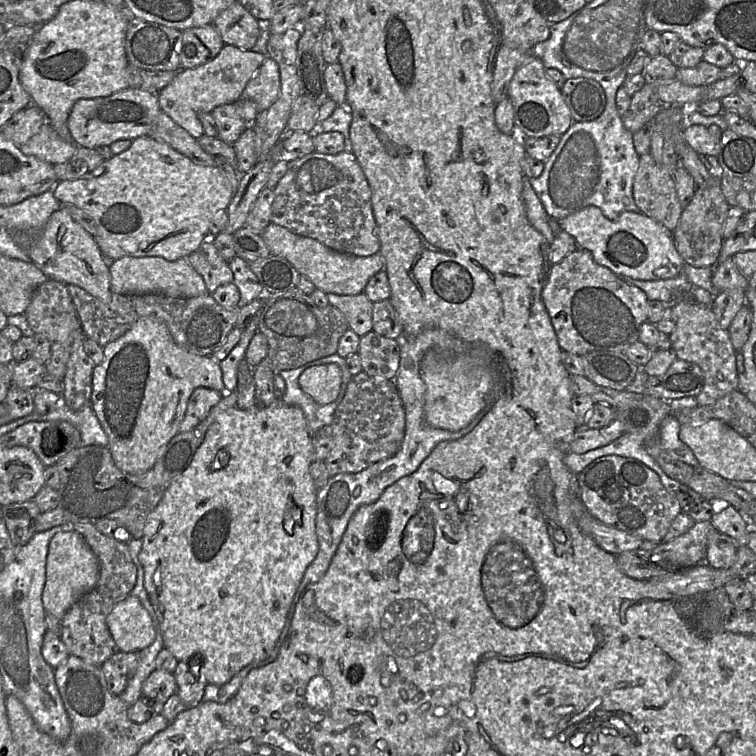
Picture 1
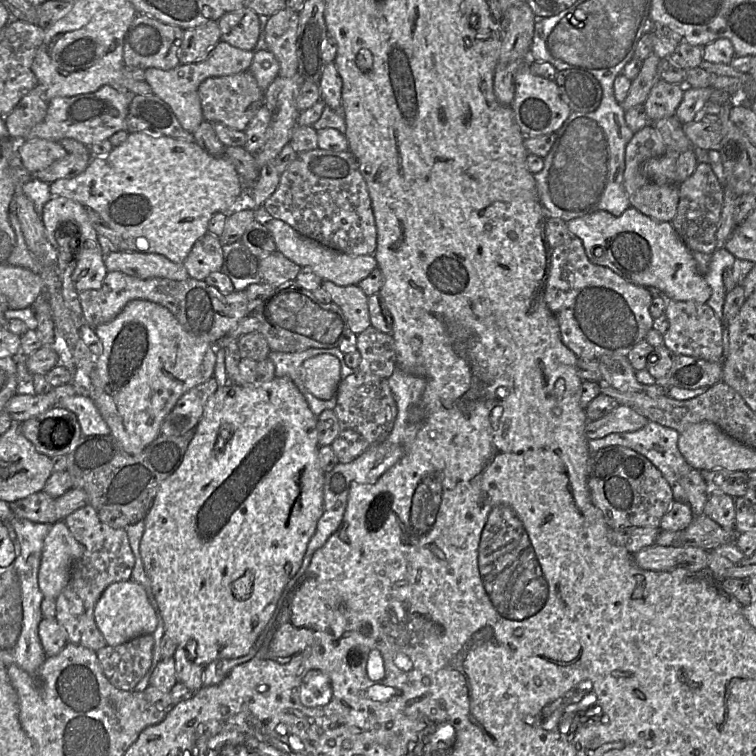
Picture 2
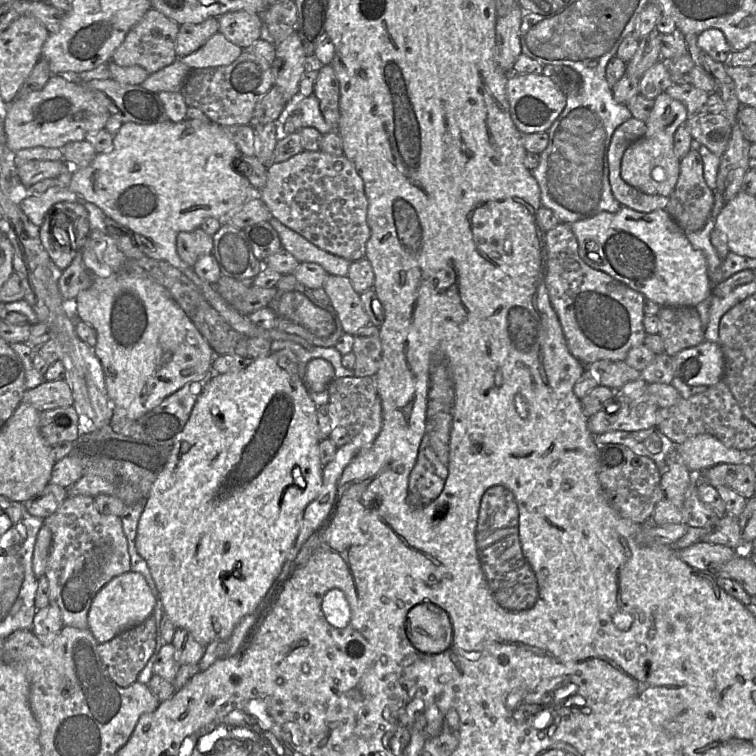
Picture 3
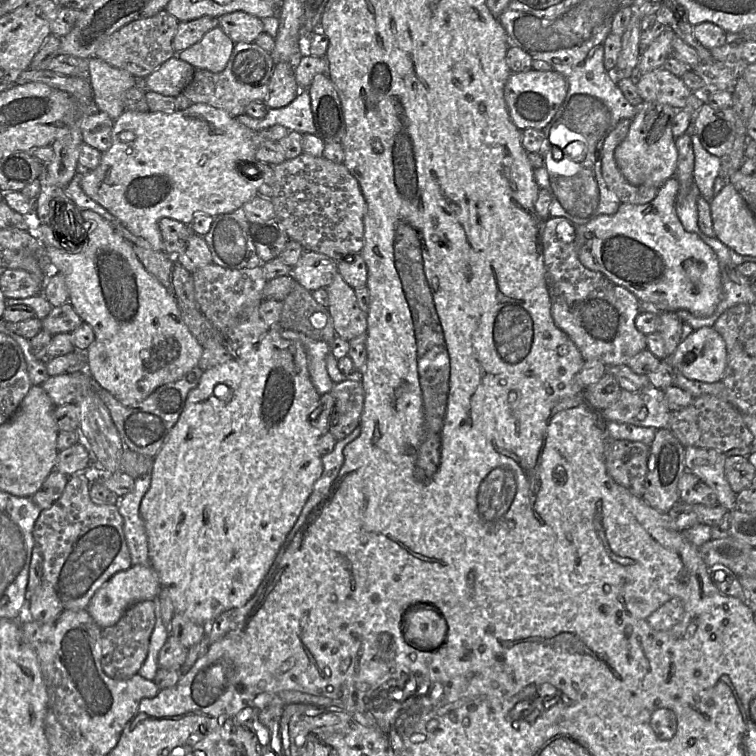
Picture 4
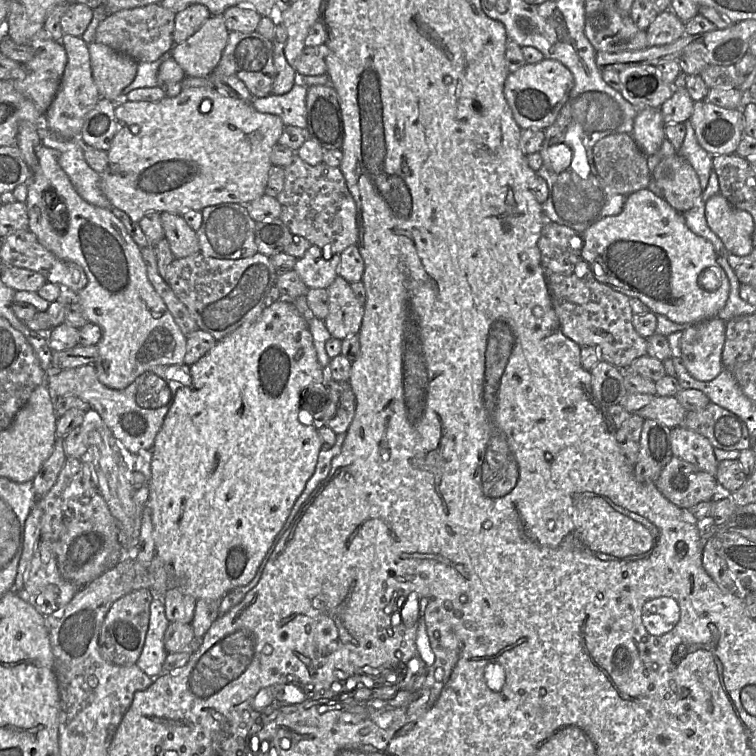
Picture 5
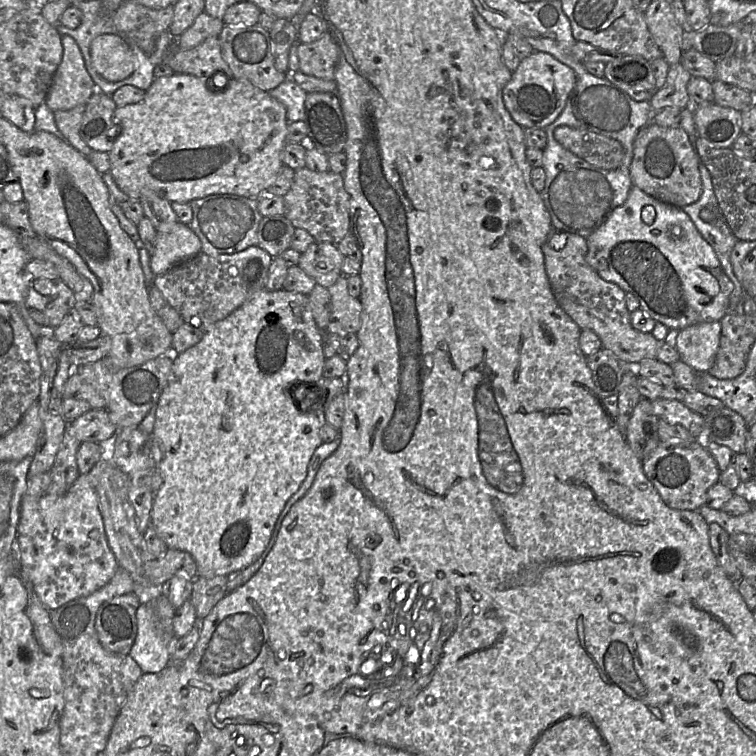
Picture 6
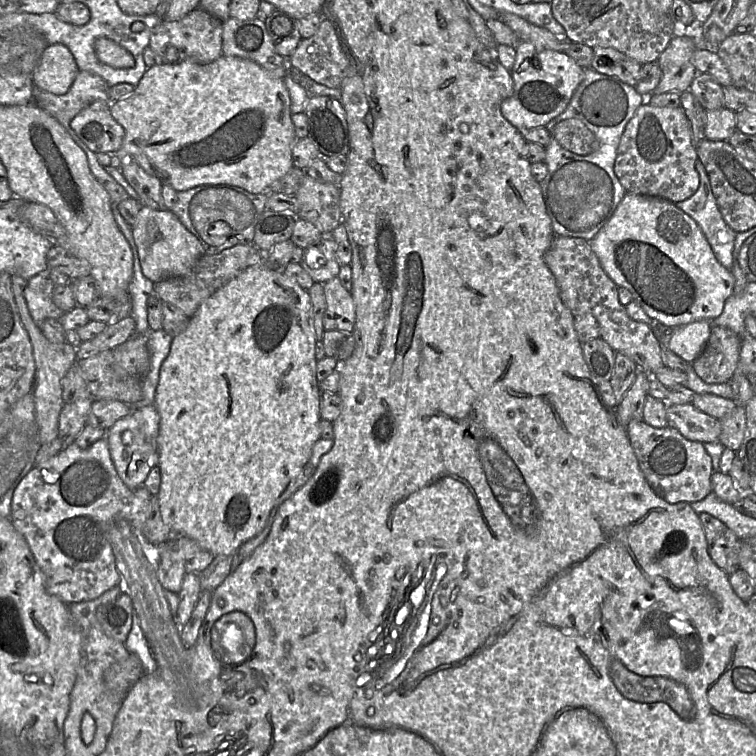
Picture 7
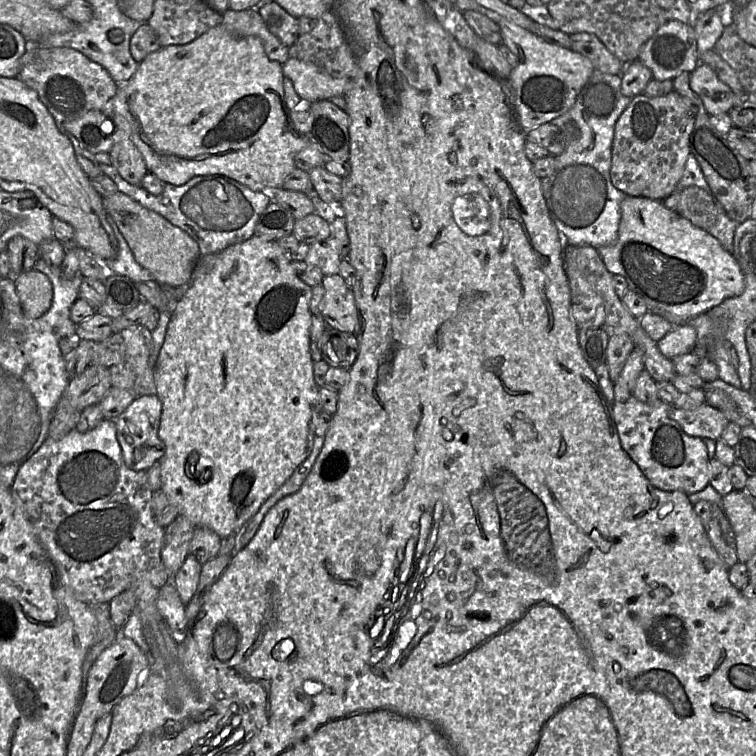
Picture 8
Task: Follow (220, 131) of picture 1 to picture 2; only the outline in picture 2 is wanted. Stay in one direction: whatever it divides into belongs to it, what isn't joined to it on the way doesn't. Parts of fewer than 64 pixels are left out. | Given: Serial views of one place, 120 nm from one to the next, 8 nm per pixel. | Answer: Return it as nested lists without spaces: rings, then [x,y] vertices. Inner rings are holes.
[[[249,70],[229,76],[207,78],[200,84],[198,94],[205,120],[221,122],[240,131],[247,128],[259,107],[264,103],[264,91]]]

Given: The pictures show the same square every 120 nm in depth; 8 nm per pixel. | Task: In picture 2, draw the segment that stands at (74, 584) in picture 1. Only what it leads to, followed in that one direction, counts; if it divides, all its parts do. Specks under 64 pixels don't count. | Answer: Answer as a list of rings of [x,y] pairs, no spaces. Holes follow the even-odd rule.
[[[57,521],[45,537],[38,572],[38,586],[43,597],[56,599],[67,585],[83,546],[73,537],[64,521]]]

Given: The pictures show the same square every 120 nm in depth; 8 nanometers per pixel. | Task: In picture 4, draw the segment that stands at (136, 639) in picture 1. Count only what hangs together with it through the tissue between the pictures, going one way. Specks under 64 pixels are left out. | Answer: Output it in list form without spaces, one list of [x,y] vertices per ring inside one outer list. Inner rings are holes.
[[[131,565],[127,570],[117,572],[112,576],[91,598],[86,610],[93,618],[95,623],[101,628],[105,629],[115,625],[123,616],[125,611],[135,603],[155,600],[161,589],[158,577],[155,570],[149,565]]]

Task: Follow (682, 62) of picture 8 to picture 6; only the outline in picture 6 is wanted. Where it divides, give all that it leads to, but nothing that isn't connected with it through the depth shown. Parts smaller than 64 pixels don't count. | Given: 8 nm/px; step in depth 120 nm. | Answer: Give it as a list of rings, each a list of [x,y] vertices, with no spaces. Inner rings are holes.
[[[681,63],[670,65],[665,84],[650,99],[654,112],[666,107],[677,107],[681,110],[691,107],[687,90],[691,78]]]

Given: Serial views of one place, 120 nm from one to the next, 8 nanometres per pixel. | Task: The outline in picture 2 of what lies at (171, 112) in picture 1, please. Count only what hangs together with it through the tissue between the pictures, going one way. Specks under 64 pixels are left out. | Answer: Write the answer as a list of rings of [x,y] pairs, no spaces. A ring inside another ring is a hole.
[[[220,40],[217,45],[200,61],[179,64],[173,69],[162,70],[147,68],[145,81],[151,86],[152,93],[170,106],[182,128],[194,133],[203,122],[201,101],[198,94],[200,84],[210,77],[234,75],[247,71],[252,63],[254,51],[242,50]]]

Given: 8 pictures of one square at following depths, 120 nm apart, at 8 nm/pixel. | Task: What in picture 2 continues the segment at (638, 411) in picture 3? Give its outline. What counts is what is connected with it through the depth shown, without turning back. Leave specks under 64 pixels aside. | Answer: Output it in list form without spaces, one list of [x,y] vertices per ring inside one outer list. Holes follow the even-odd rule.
[[[617,405],[614,410],[595,421],[587,421],[585,434],[588,440],[603,438],[611,433],[633,432],[648,423],[648,419],[632,408]]]

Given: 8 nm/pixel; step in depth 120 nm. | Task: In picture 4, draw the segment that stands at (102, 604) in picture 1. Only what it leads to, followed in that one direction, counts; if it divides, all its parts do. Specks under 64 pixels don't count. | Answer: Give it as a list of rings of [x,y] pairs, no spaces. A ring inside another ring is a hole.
[[[77,472],[69,476],[66,487],[61,497],[50,507],[42,510],[33,528],[35,544],[40,548],[43,555],[43,578],[54,588],[65,610],[83,610],[90,603],[93,595],[117,572],[127,570],[131,565],[131,558],[123,530],[123,517],[116,505],[100,505],[94,503],[89,494],[89,481],[85,472]]]

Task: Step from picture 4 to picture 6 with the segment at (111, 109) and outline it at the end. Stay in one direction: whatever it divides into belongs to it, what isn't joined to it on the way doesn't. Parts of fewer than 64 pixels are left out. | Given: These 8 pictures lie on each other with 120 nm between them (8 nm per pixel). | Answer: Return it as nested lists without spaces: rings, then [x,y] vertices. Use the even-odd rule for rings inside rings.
[[[101,34],[90,45],[91,63],[109,82],[128,78],[136,69],[136,58],[130,45],[117,34]]]

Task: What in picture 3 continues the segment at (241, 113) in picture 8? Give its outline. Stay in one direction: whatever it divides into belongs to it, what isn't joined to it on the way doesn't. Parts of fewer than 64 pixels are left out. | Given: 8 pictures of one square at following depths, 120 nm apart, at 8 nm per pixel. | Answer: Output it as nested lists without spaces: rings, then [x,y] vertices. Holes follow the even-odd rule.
[[[185,119],[181,122],[170,120],[156,124],[123,123],[113,136],[111,150],[98,153],[93,161],[80,168],[73,168],[68,188],[80,198],[95,204],[107,217],[126,227],[135,244],[148,258],[166,261],[184,273],[200,289],[207,302],[219,313],[230,327],[247,337],[265,337],[265,331],[252,323],[248,316],[240,314],[228,304],[214,286],[201,279],[177,253],[176,241],[180,232],[197,228],[206,218],[225,220],[240,208],[252,195],[256,195],[246,176],[236,169],[241,153],[235,143],[227,136],[223,127],[212,121]]]

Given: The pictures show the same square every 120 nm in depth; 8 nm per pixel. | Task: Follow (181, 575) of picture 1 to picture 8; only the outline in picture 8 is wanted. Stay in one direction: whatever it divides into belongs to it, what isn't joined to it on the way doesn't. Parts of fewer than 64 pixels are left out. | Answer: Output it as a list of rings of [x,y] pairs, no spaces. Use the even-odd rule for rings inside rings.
[[[254,235],[218,252],[213,268],[202,278],[190,281],[170,316],[164,343],[154,366],[156,395],[162,402],[158,435],[165,446],[164,454],[158,461],[161,488],[177,507],[178,514],[187,517],[196,527],[210,528],[221,538],[236,534],[310,453],[315,435],[313,417],[319,411],[319,386],[314,381],[314,362],[310,353],[311,296],[312,288],[297,276],[290,257],[282,251],[277,241]]]

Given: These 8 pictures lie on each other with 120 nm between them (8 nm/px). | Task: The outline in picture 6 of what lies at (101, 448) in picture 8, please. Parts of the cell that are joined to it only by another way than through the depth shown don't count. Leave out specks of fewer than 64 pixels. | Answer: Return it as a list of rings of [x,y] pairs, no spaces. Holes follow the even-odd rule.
[[[80,473],[63,496],[45,494],[36,501],[21,500],[17,543],[23,569],[49,611],[100,589],[119,567],[107,540],[98,494],[89,473]]]

